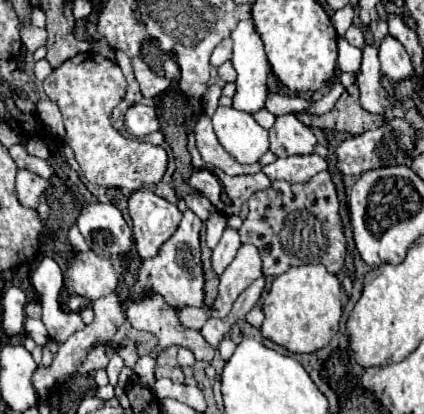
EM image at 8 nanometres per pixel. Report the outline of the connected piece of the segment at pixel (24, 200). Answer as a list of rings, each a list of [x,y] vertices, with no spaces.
[[[20,169],[18,177],[16,177],[16,195],[18,195],[18,201],[24,207],[36,209],[38,203],[40,203],[40,195],[44,193],[46,185],[48,185],[46,179],[34,175],[28,169]]]

